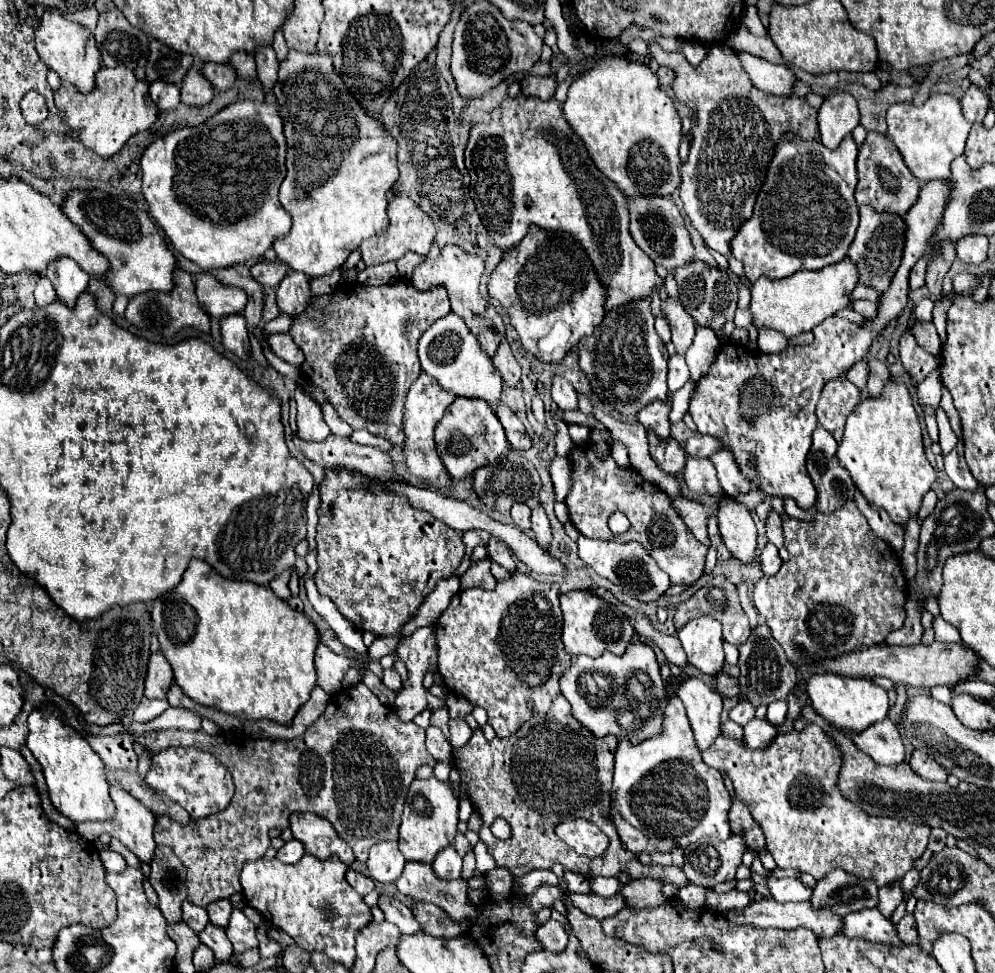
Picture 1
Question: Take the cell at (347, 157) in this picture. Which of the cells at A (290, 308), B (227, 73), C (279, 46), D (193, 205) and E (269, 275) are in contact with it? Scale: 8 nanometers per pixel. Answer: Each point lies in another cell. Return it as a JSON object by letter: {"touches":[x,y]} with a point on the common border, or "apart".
{"A":{"touches":[300,272]},"B":"apart","C":{"touches":[285,58]},"D":{"touches":[284,174]},"E":{"touches":[282,263]}}

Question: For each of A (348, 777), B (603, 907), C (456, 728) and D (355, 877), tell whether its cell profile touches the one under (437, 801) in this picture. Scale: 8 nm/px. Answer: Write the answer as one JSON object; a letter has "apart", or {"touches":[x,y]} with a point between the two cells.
{"A":{"touches":[403,808]},"B":"apart","C":"apart","D":"apart"}

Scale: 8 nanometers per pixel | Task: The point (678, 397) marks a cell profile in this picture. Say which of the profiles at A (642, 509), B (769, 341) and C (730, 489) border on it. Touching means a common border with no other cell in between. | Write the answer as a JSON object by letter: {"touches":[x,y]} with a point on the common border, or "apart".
{"A":"apart","B":"apart","C":"apart"}

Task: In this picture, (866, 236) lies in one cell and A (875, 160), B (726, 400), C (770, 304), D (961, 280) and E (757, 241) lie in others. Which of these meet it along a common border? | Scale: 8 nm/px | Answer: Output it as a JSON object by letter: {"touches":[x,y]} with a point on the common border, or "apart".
{"A":{"touches":[881,212]},"B":{"touches":[901,255]},"C":{"touches":[855,267]},"D":"apart","E":{"touches":[855,232]}}

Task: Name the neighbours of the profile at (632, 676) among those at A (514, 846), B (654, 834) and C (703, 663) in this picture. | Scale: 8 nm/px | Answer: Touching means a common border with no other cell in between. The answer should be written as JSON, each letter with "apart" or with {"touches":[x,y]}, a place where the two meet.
{"A":{"touches":[583,725]},"B":{"touches":[653,736]},"C":"apart"}

